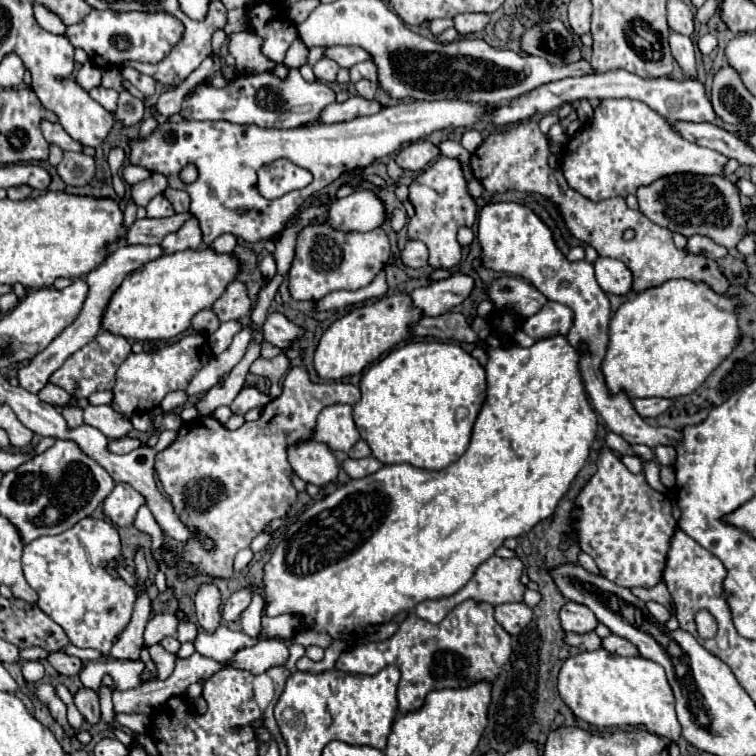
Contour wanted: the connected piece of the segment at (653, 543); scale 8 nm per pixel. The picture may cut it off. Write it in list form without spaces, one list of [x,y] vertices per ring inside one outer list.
[[[608,446],[600,450],[596,464],[598,464],[598,472],[590,478],[588,486],[580,492],[576,500],[578,508],[572,512],[572,518],[576,518],[574,530],[578,532],[580,548],[582,552],[594,558],[596,566],[600,568],[600,574],[610,582],[624,588],[634,588],[634,586],[652,588],[662,580],[670,538],[674,536],[678,526],[672,516],[670,498],[664,496],[662,492],[652,490],[644,476],[632,474]]]

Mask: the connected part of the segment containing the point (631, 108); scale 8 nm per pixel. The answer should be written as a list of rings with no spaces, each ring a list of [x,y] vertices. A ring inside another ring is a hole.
[[[620,98],[600,100],[590,124],[586,124],[580,136],[570,138],[562,154],[562,172],[572,190],[590,200],[604,200],[636,194],[640,186],[650,186],[668,174],[722,174],[726,162],[724,154],[680,138],[672,122],[644,102]]]

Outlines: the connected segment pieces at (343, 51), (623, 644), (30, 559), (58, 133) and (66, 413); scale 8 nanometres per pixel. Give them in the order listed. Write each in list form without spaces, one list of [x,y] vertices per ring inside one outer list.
[[[328,46],[324,50],[324,58],[332,58],[340,68],[350,68],[358,62],[370,60],[370,54],[358,46]]]
[[[616,634],[608,636],[602,640],[602,646],[612,652],[612,654],[618,654],[618,656],[638,656],[638,650],[636,646],[632,646],[632,642],[628,642],[626,638],[620,638]]]
[[[84,518],[84,522],[78,522],[72,526],[72,530],[66,530],[58,536],[42,536],[34,542],[24,546],[22,556],[22,568],[26,582],[36,590],[38,594],[38,608],[44,610],[56,624],[64,628],[70,642],[78,648],[96,648],[102,652],[102,656],[110,656],[110,648],[114,640],[126,630],[126,626],[132,620],[134,604],[140,594],[146,592],[146,586],[132,588],[128,586],[118,574],[112,574],[108,570],[110,562],[116,562],[122,558],[122,542],[118,528],[108,520],[96,520],[96,518]]]
[[[42,122],[42,132],[44,132],[44,138],[50,142],[50,144],[56,144],[60,146],[62,150],[74,150],[74,152],[80,152],[82,150],[82,144],[72,140],[64,128],[60,124],[52,124],[52,122]]]
[[[62,408],[62,416],[66,418],[70,428],[76,428],[76,426],[84,424],[84,420],[82,420],[82,408]]]

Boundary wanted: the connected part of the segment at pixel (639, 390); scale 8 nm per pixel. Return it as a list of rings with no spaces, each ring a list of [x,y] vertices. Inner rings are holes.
[[[668,280],[666,284],[662,284],[658,288],[650,288],[650,290],[644,290],[644,292],[634,294],[630,300],[626,300],[616,310],[616,314],[610,320],[610,328],[608,328],[608,352],[606,352],[604,362],[602,362],[602,374],[604,374],[604,380],[606,380],[608,392],[610,394],[624,392],[624,394],[628,394],[628,398],[678,398],[678,396],[692,394],[708,378],[708,374],[732,352],[732,348],[736,346],[736,342],[740,338],[740,330],[738,330],[734,306],[736,306],[736,300],[734,298],[720,296],[720,294],[712,292],[706,284],[694,284],[690,280]]]

